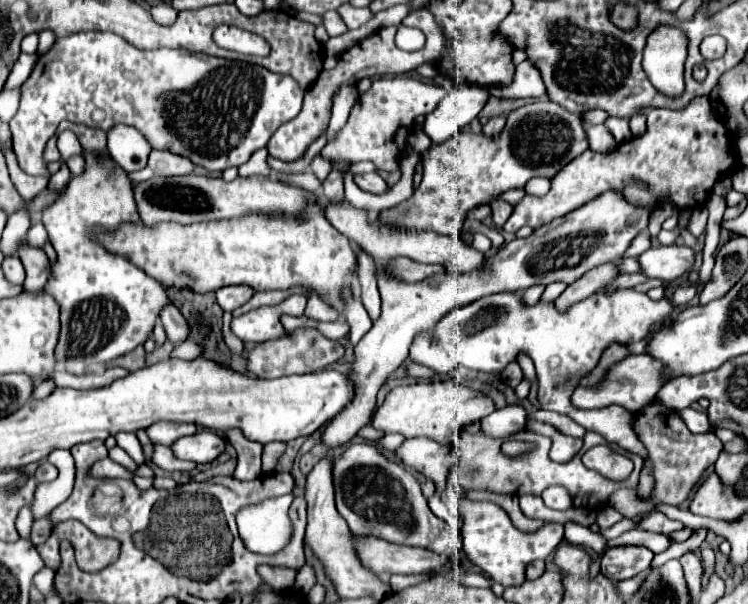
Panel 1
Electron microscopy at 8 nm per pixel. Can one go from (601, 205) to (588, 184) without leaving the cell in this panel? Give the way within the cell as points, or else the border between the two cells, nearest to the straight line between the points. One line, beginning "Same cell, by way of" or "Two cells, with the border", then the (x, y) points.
Two cells, with the border (562, 217), (573, 211), (573, 209), (581, 208), (581, 205), (592, 201), (598, 194), (609, 189), (621, 190), (630, 202), (635, 202), (641, 206)

